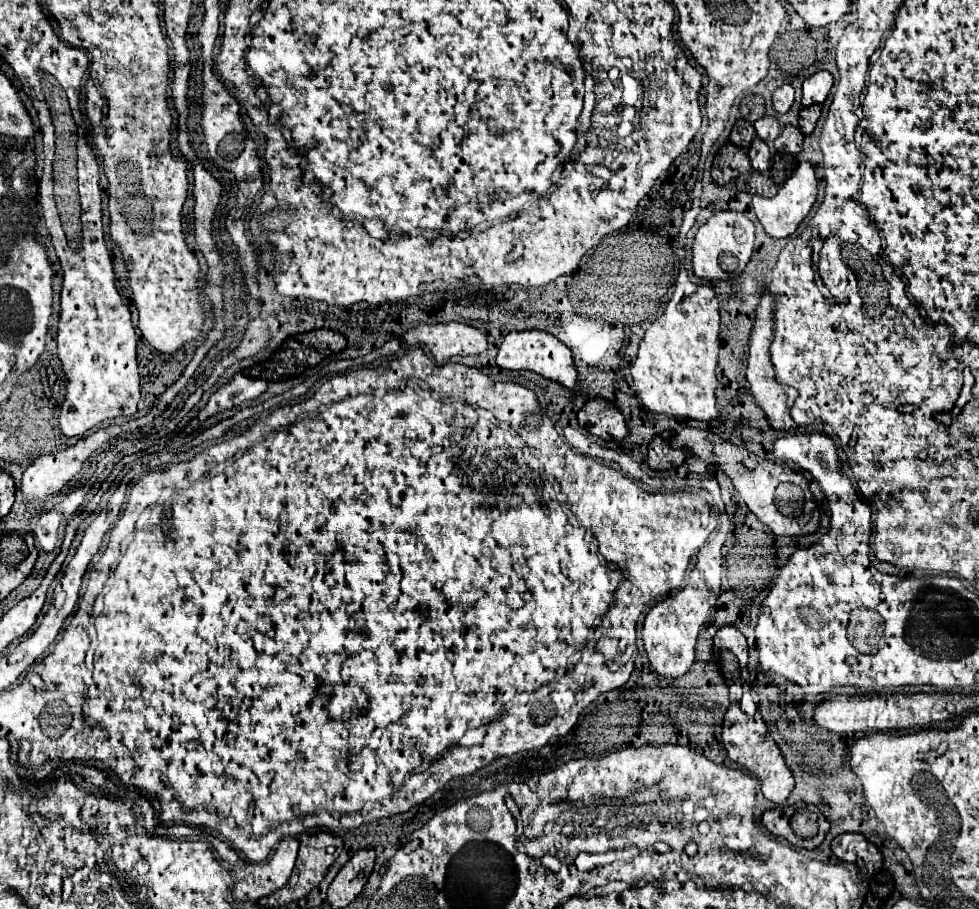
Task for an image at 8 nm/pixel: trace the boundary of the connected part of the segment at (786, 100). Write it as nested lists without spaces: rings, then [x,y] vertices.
[[[783,85],[773,93],[773,109],[777,113],[787,113],[789,107],[793,105],[793,87],[791,85]]]

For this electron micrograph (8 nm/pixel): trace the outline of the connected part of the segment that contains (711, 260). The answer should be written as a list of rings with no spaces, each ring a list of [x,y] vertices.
[[[721,211],[711,217],[703,227],[699,227],[693,241],[693,271],[697,277],[705,279],[737,279],[753,253],[755,227],[753,223],[737,211]]]

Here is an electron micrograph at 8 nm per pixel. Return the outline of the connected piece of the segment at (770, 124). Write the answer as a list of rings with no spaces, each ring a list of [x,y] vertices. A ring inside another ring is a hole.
[[[769,115],[761,117],[759,121],[755,121],[753,127],[755,127],[755,131],[757,131],[757,137],[763,139],[765,143],[769,143],[769,145],[771,145],[771,143],[779,137],[779,133],[781,133],[779,121],[777,121],[775,117],[769,117]]]

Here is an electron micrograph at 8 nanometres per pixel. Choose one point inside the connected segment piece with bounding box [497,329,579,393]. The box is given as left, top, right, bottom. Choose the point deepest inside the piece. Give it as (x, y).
(538, 351)

